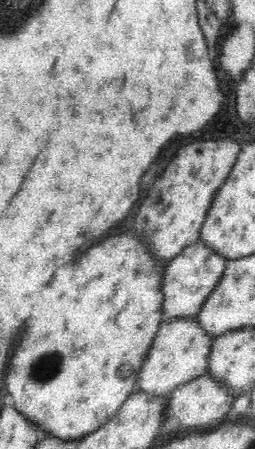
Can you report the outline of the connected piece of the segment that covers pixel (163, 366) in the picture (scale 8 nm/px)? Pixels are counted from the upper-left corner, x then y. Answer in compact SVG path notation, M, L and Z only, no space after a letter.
M196 317L164 319L138 373L136 390L151 396L168 396L176 387L206 374L212 341L212 336L204 331Z

